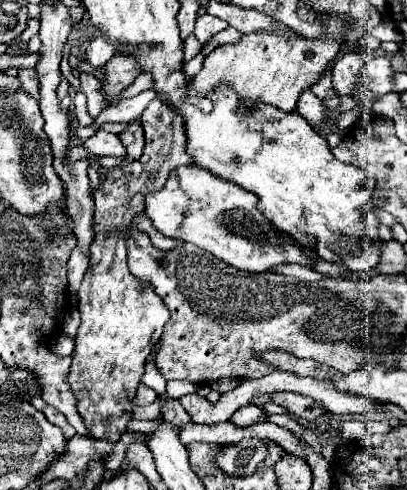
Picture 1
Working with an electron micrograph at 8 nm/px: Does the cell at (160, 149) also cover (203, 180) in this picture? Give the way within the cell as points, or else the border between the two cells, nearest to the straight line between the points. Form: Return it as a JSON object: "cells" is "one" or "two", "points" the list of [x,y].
{"cells":"two","points":[[145,213],[145,199],[148,194],[161,190],[168,181],[170,174],[176,168],[195,165]]}

